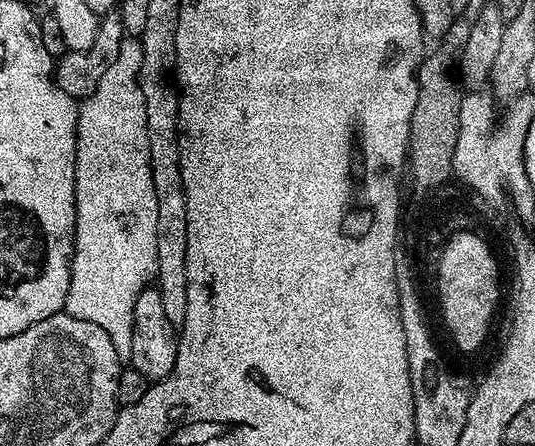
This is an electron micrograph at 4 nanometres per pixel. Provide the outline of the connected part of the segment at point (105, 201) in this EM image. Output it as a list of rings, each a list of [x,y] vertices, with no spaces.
[[[123,38],[118,55],[111,59],[104,77],[100,77],[100,85],[88,98],[78,103],[78,136],[76,137],[76,161],[74,162],[74,200],[76,201],[76,225],[74,226],[74,255],[70,259],[70,284],[66,298],[65,314],[80,317],[80,321],[92,321],[92,325],[100,325],[112,337],[116,345],[118,358],[129,360],[132,353],[132,313],[136,309],[136,297],[144,288],[155,282],[158,266],[156,265],[156,189],[152,189],[152,165],[148,163],[148,129],[144,121],[144,93],[140,93],[140,61],[142,60],[142,44],[137,38]]]

